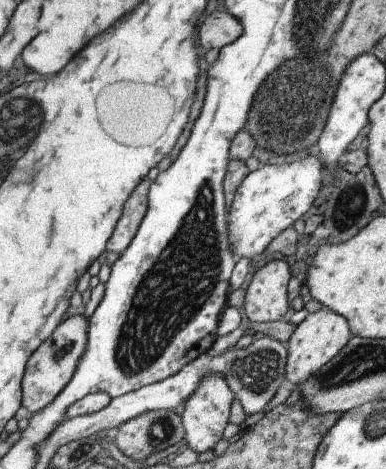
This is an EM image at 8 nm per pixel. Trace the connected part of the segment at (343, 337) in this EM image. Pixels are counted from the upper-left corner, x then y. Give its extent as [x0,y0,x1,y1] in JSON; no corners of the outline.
[288,308,350,386]

